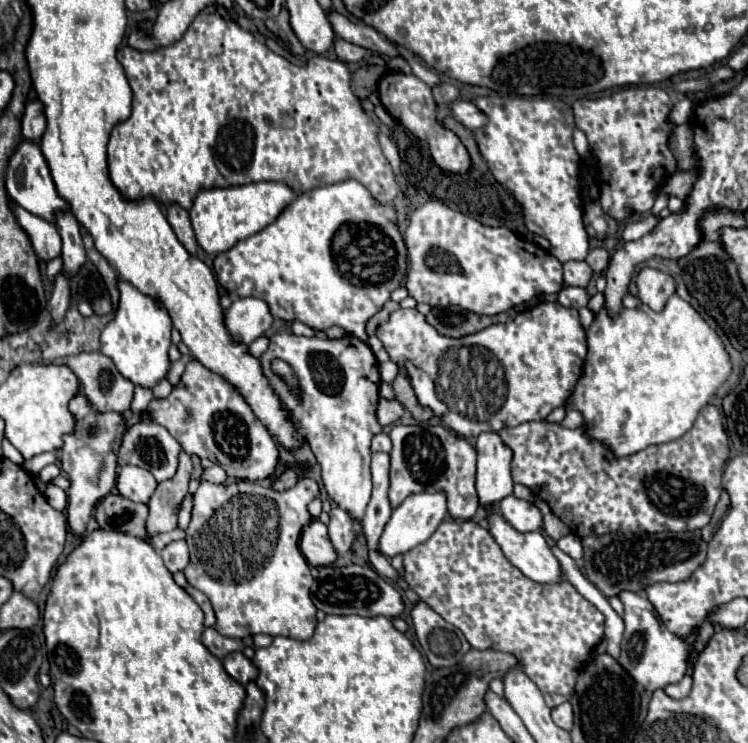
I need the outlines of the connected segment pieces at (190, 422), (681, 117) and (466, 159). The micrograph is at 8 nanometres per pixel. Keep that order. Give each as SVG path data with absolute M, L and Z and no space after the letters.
M190 360L170 396L154 398L140 418L164 426L186 454L216 460L228 476L256 482L272 478L278 470L280 452L268 430L256 420L244 398L222 376L210 372L198 360Z
M688 98L678 100L678 102L672 106L672 110L670 110L670 114L668 114L668 120L670 120L672 124L686 124L688 118L690 118L690 114L692 114L692 106L694 106L694 102L688 100Z
M388 72L378 82L378 96L382 106L390 112L390 116L412 136L426 140L432 152L434 162L446 170L446 172L466 172L470 168L470 156L464 148L464 144L456 138L454 132L444 130L436 122L436 102L432 98L430 88L416 78L414 74L402 74L402 72Z

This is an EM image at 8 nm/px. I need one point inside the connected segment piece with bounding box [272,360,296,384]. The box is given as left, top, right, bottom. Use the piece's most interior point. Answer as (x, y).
(280, 368)

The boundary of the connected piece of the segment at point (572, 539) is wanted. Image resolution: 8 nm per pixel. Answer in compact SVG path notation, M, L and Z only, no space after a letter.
M568 534L568 536L560 538L556 544L560 546L562 552L566 552L568 556L572 556L574 560L582 558L582 546L580 546L580 540L578 540L576 534Z

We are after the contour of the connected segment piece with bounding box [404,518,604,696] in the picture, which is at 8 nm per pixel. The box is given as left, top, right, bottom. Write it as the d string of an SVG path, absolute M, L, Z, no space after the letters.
M446 518L424 544L408 550L404 554L404 580L408 588L414 590L426 604L432 604L432 608L436 608L444 620L460 628L474 650L500 650L518 656L524 664L522 670L542 692L570 696L580 666L592 656L594 646L604 636L602 612L590 604L568 580L538 584L526 578L504 558L490 532L474 520L458 522L454 518Z

